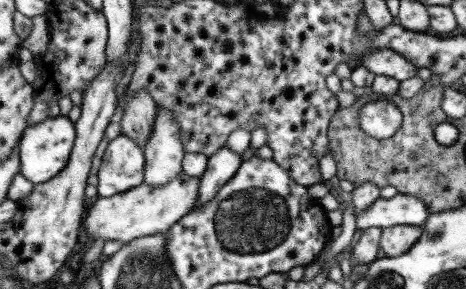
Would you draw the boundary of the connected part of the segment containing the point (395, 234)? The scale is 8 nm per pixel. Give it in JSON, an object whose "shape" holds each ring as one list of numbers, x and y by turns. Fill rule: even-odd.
{"shape":[[408,224,382,228,378,240,379,248,382,248,386,257,400,256,414,244,415,240,419,240,420,234,422,234,422,227]]}

